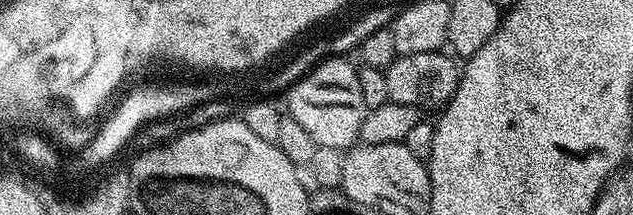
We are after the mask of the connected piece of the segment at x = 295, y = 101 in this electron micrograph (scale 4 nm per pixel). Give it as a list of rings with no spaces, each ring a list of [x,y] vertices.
[[[329,56],[317,63],[305,77],[287,90],[288,113],[316,140],[318,147],[345,152],[360,139],[361,125],[367,113],[363,88],[359,88],[358,67],[344,57]]]

